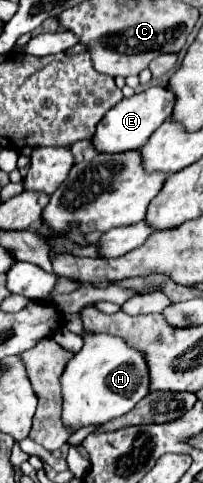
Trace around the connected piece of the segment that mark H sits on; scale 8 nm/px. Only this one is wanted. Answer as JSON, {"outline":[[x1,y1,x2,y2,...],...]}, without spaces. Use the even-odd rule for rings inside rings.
{"outline":[[78,313,64,315,64,327,72,333,80,333,84,347,68,361,60,383,62,383,62,421,64,425,78,431,86,425,102,425,108,419,120,417,136,407,140,399,148,395,150,375,146,369,146,359,136,347,130,347,118,335,90,333,82,327]]}

